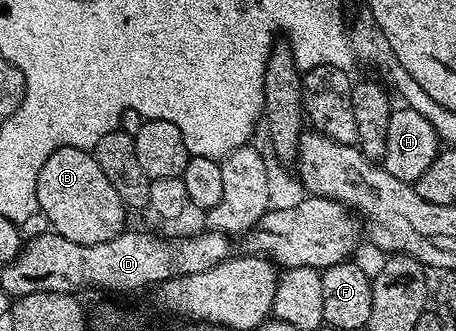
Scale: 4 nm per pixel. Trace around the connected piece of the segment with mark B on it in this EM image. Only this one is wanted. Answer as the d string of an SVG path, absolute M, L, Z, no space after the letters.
M62 147L54 151L54 155L50 155L46 163L42 163L42 171L38 171L36 194L38 195L38 210L42 217L44 213L45 219L52 224L49 225L51 232L64 236L70 243L93 245L114 239L119 233L125 232L126 206L124 201L118 195L118 191L114 191L110 179L106 179L102 167L98 167L95 156L87 149Z

